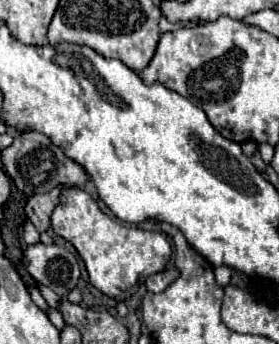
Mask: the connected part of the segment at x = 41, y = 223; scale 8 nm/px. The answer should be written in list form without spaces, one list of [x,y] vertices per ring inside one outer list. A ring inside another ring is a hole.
[[[54,187],[48,193],[42,195],[32,195],[24,207],[28,219],[34,223],[34,227],[42,233],[50,229],[50,215],[54,211],[54,207],[58,205],[58,195],[60,195],[62,187]]]

